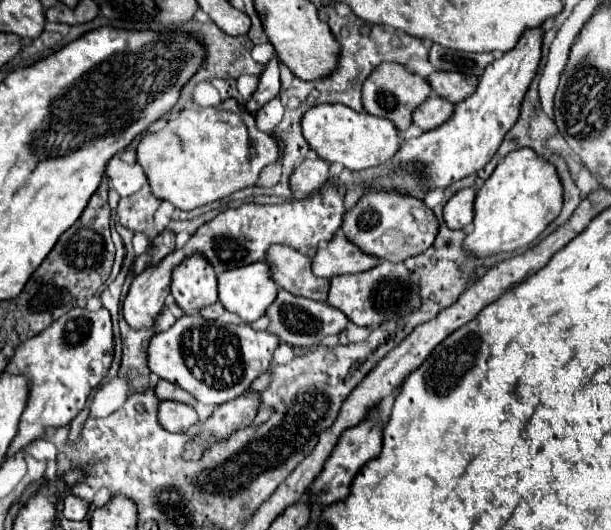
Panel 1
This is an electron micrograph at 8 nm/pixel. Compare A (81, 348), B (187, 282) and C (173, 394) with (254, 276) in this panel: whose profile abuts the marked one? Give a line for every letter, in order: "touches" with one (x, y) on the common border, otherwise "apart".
A: apart
B: touches (216, 288)
C: apart

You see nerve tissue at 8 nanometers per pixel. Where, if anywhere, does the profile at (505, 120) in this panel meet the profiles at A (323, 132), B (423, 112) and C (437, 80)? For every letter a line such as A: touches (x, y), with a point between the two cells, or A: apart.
A: touches (397, 150)
B: touches (442, 123)
C: touches (471, 94)

